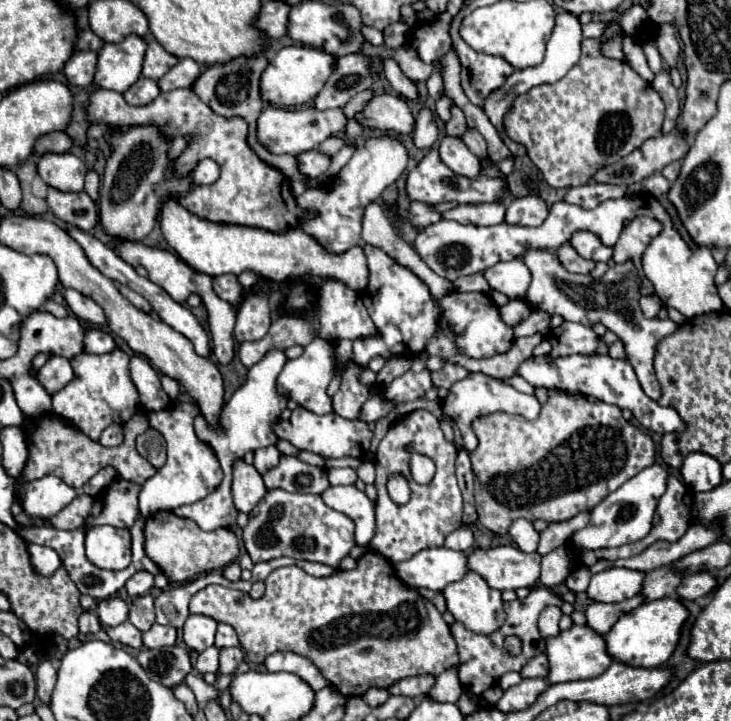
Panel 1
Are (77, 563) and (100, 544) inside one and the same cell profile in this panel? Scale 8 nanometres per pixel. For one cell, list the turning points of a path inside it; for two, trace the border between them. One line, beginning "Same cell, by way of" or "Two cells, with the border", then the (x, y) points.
Two cells, with the border (86, 530), (84, 548), (86, 549), (87, 559), (91, 563), (93, 563), (93, 565), (99, 567), (99, 569), (106, 569), (111, 571), (120, 570)

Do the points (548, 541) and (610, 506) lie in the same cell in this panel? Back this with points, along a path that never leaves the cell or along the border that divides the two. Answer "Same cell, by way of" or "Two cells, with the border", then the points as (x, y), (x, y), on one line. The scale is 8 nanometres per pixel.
Two cells, with the border (570, 543), (572, 534), (577, 533), (577, 531), (588, 525), (590, 512)

